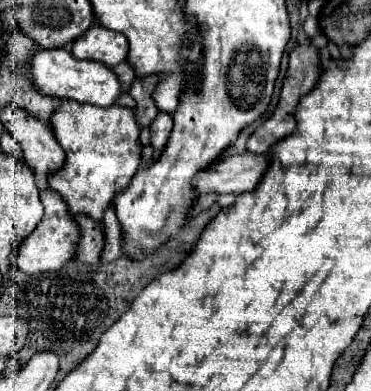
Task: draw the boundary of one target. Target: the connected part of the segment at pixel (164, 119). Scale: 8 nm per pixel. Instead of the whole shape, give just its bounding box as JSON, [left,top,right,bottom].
[149,113,173,149]

